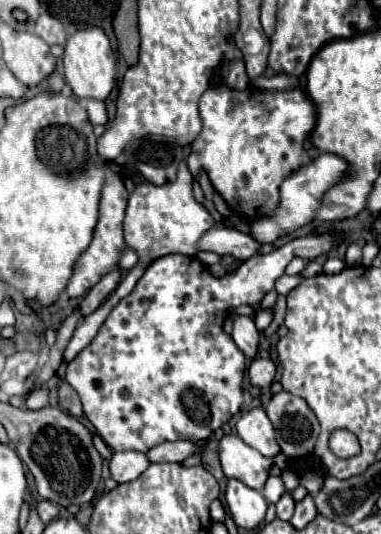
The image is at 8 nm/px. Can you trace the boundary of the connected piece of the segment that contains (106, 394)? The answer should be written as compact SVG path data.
M324 231L296 237L274 249L268 255L256 255L244 261L236 271L226 273L222 279L212 277L206 265L194 257L164 255L156 259L140 277L130 295L108 313L98 335L82 349L66 369L66 381L76 389L82 401L84 415L94 425L96 433L114 451L142 451L164 441L198 441L208 439L218 431L242 405L242 381L246 373L246 357L234 345L232 337L224 333L222 325L230 307L250 303L254 309L262 297L274 289L274 281L284 275L292 257L316 259L330 255L344 243L348 235L342 231Z

